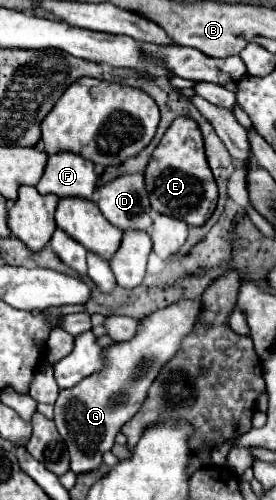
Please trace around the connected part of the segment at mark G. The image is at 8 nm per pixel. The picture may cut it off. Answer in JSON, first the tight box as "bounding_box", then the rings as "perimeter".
{"bounding_box":[54,299,200,473],"perimeter":[[[180,299],[138,319],[134,339],[104,347],[104,365],[100,371],[84,377],[70,389],[60,389],[54,403],[54,423],[68,445],[70,469],[74,473],[92,471],[102,463],[102,453],[112,449],[120,427],[138,413],[156,375],[180,351],[182,341],[194,331],[200,313],[200,299]]]}

